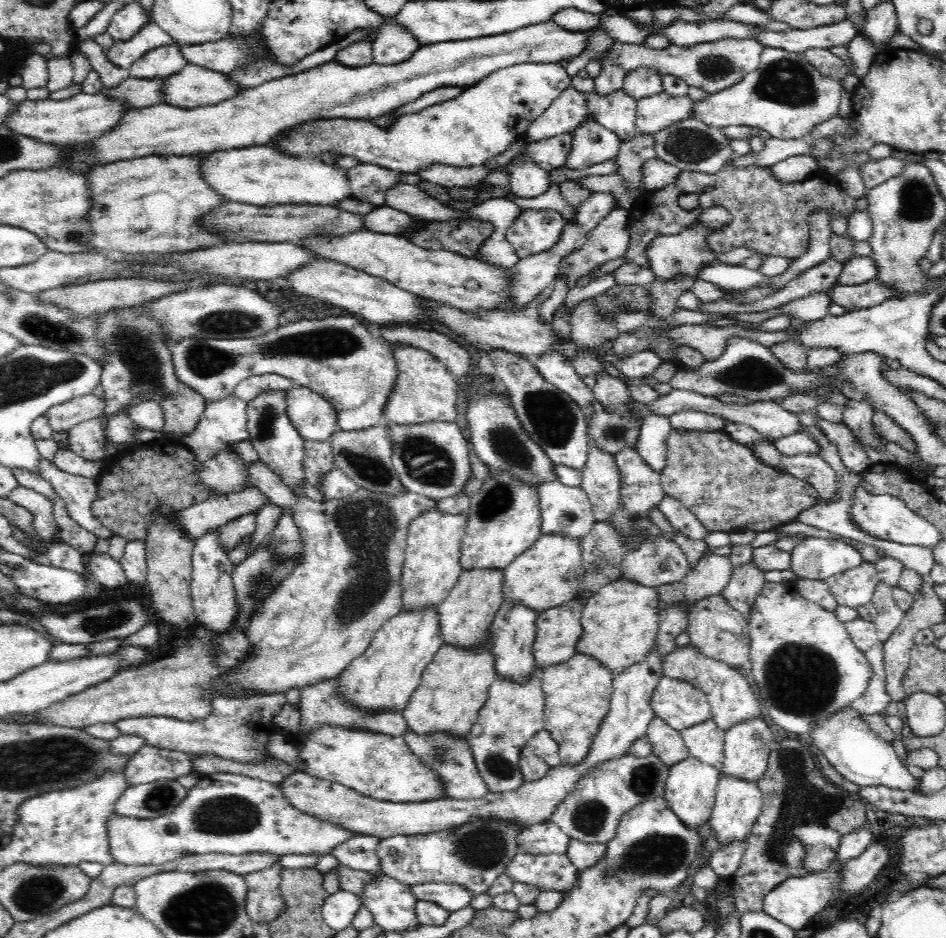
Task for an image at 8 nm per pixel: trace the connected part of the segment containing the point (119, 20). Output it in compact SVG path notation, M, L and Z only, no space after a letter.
M140 2L124 4L110 21L106 32L115 40L124 41L132 38L146 23L151 15L144 12Z

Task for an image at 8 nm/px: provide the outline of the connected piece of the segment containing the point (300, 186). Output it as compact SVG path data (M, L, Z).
M272 144L202 153L200 163L208 185L226 201L268 207L282 204L334 206L352 197L346 169L335 163L323 163L318 157L288 157Z

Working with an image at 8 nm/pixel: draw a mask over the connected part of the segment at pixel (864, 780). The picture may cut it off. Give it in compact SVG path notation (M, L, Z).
M848 706L812 726L812 742L824 753L830 764L850 782L858 786L884 785L918 792L919 779L912 776L904 761L896 755L891 743L880 739L861 714Z

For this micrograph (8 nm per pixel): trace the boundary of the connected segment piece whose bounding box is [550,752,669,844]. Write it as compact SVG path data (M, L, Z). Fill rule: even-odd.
M629 752L611 761L594 765L579 780L571 793L556 808L551 822L574 838L587 844L608 844L616 838L620 818L637 804L664 797L669 768L654 753L647 757L636 757Z

